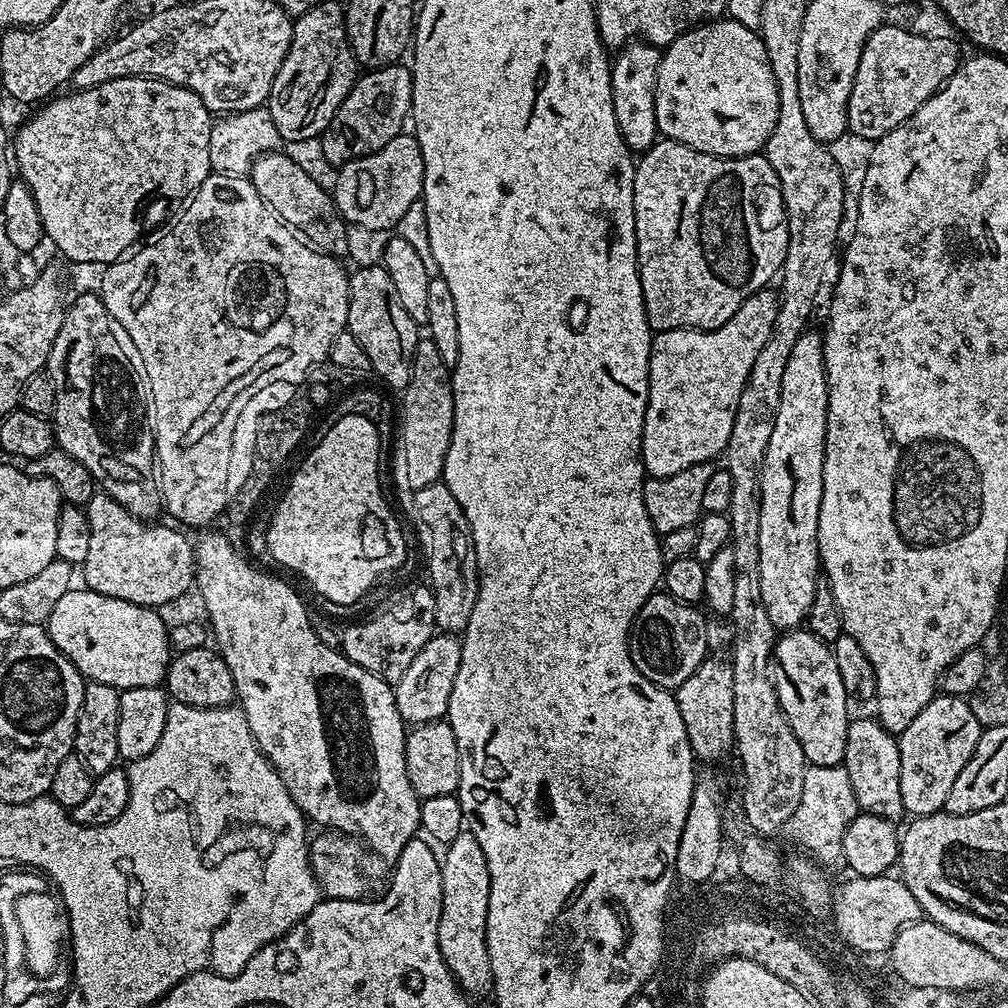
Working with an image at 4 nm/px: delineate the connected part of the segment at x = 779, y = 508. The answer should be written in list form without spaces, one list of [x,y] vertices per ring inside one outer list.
[[[809,330],[798,338],[786,361],[786,370],[782,374],[782,398],[778,406],[778,418],[774,418],[774,434],[770,434],[770,446],[766,446],[764,469],[760,475],[762,482],[762,526],[758,530],[758,578],[762,585],[762,602],[766,606],[766,614],[770,614],[770,622],[774,622],[777,630],[796,630],[807,621],[808,611],[814,602],[816,577],[821,571],[820,551],[818,550],[818,510],[822,506],[822,462],[824,461],[824,439],[826,438],[826,410],[828,409],[828,383],[826,382],[826,366],[824,365],[824,338],[819,331]]]

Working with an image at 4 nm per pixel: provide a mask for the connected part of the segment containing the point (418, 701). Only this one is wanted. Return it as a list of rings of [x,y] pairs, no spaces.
[[[434,634],[406,669],[406,674],[394,685],[398,714],[405,725],[429,724],[447,717],[450,693],[454,691],[454,678],[462,662],[462,640],[456,634]]]

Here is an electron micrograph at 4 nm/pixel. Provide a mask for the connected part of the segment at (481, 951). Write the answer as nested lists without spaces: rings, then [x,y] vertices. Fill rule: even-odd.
[[[463,831],[443,849],[440,862],[442,870],[442,918],[438,918],[438,950],[442,950],[442,958],[452,971],[461,992],[469,997],[488,996],[492,990],[492,971],[490,970],[490,954],[486,950],[486,910],[490,898],[490,870],[486,866],[486,854],[482,854],[482,846],[478,846],[478,838],[470,831]]]

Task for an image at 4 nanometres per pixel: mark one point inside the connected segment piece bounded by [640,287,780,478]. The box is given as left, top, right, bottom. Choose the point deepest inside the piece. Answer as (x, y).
(696, 376)

